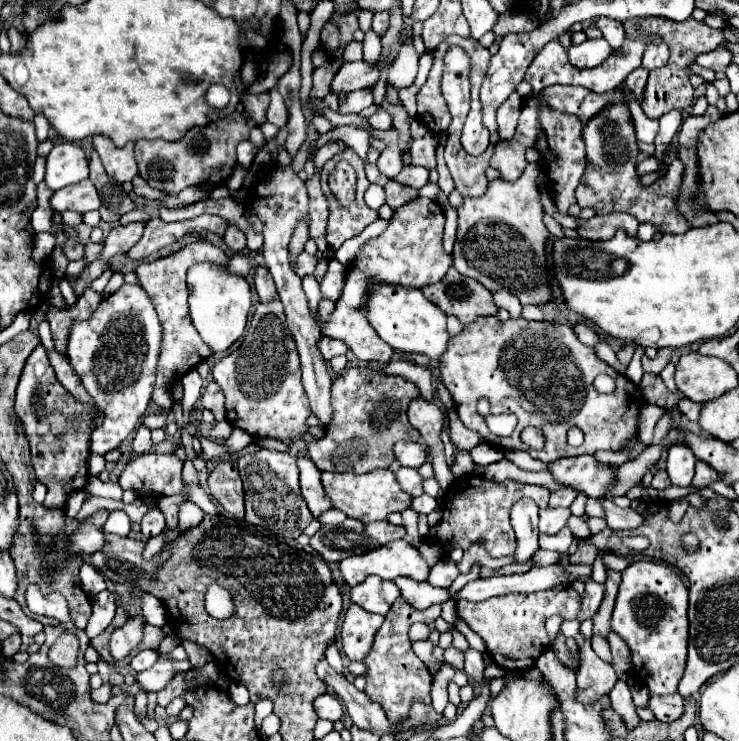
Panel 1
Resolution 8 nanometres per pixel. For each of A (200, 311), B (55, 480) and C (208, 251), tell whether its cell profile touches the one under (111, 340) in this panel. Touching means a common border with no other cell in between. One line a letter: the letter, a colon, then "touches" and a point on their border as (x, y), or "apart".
A: apart
B: touches (89, 441)
C: touches (161, 334)

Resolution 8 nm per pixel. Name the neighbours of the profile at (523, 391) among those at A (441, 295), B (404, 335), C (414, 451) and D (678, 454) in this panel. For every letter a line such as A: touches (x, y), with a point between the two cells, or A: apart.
A: touches (480, 317)
B: touches (445, 350)
C: apart
D: apart

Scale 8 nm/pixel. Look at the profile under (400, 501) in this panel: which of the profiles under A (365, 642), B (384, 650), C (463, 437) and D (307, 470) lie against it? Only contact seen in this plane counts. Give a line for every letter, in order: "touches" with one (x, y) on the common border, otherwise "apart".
A: apart
B: apart
C: apart
D: touches (325, 490)

